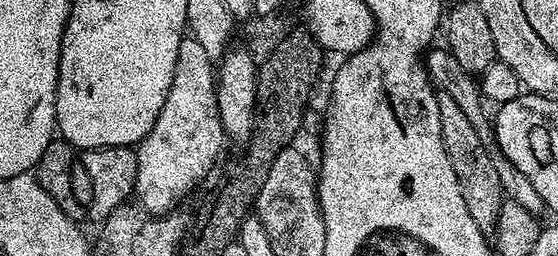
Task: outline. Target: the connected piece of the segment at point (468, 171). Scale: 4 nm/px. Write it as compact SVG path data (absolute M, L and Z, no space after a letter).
M444 91L437 92L439 106L439 126L443 134L443 146L451 158L451 167L455 170L455 178L459 178L459 186L463 190L463 202L467 202L467 214L475 218L475 226L483 230L492 230L497 225L502 200L506 199L501 189L497 171L490 156L487 155L479 137L475 134L470 120L463 114L458 103Z

